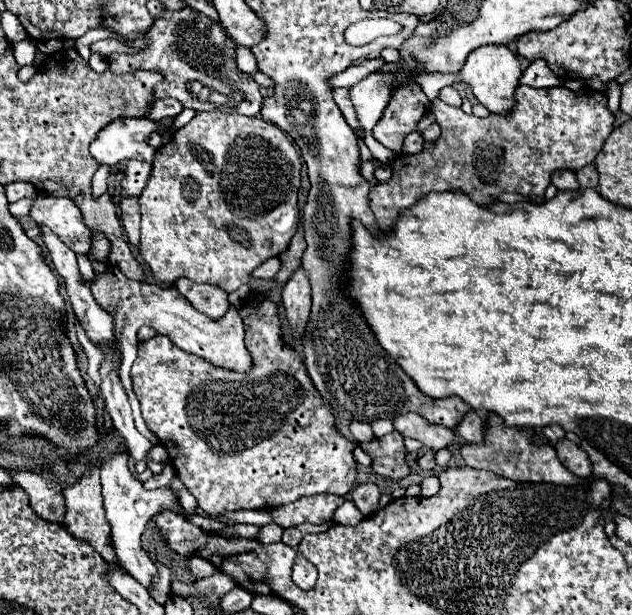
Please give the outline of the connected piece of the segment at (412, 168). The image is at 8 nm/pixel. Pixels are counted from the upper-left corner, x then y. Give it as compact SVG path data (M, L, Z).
M518 86L516 102L510 114L478 118L464 114L462 108L448 106L438 98L432 100L430 110L440 124L440 136L432 150L422 150L412 156L398 156L390 162L394 174L388 182L370 188L370 208L382 232L392 232L400 212L412 208L418 198L430 190L460 190L474 202L492 204L502 192L518 192L532 202L544 200L544 190L556 170L578 170L594 162L602 150L614 116L608 112L606 94L584 88L572 92L558 88L530 88Z

